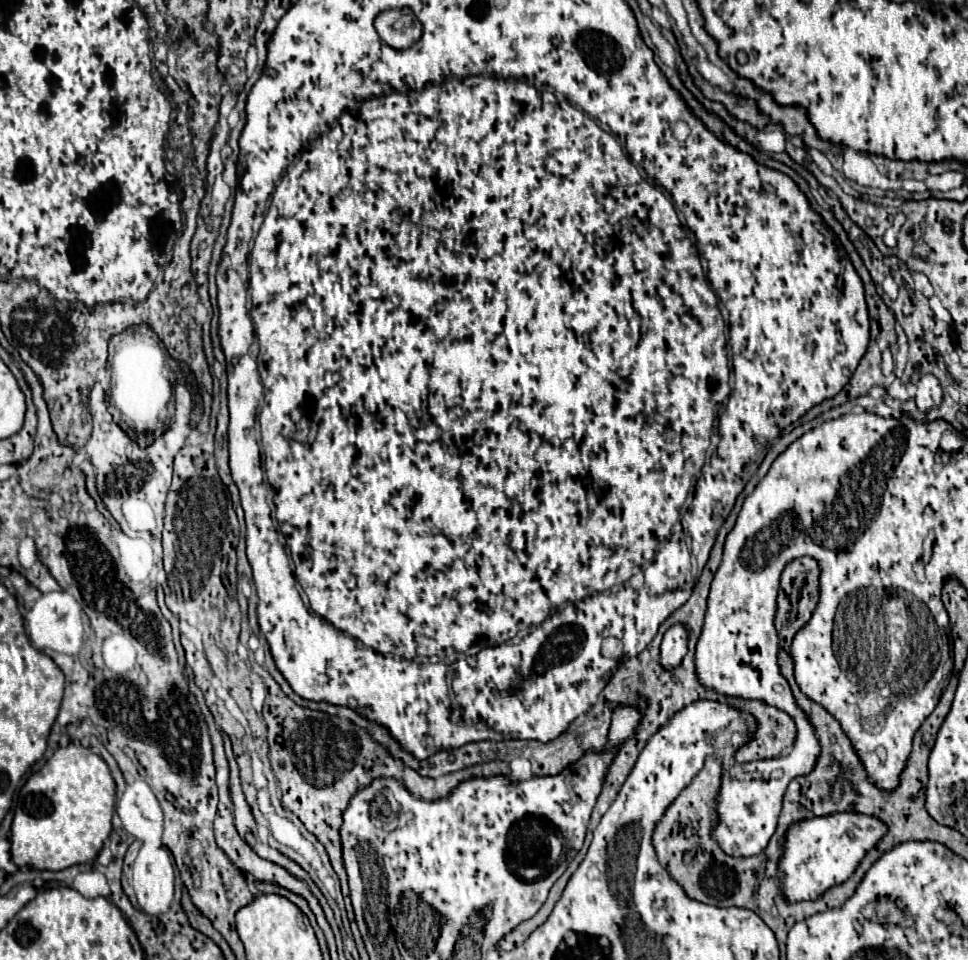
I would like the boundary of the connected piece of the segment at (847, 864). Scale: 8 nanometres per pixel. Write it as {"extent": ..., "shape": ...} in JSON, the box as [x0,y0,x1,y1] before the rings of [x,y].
{"extent":[780,813,884,903],"shape":[[[856,813],[816,817],[792,825],[786,833],[786,847],[780,861],[780,869],[784,871],[780,889],[784,897],[792,903],[800,899],[818,899],[828,887],[844,883],[858,867],[864,853],[872,849],[884,833],[884,823]]]}

